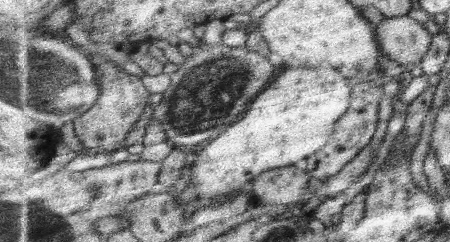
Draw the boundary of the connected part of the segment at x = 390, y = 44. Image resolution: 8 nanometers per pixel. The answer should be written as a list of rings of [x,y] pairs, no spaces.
[[[411,16],[385,17],[377,26],[384,54],[389,55],[408,70],[420,65],[429,52],[434,35],[423,23]]]

